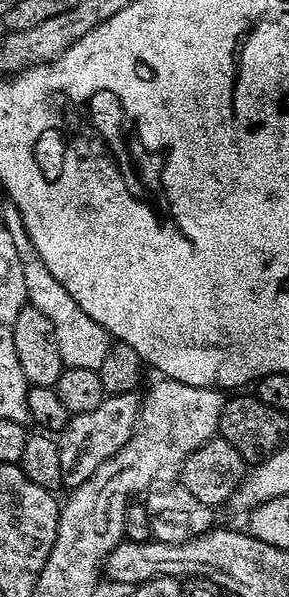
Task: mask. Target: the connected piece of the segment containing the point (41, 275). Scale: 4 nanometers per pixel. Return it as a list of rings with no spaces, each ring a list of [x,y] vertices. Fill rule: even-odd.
[[[36,256],[24,265],[24,284],[29,305],[40,308],[40,312],[44,312],[52,324],[54,342],[60,348],[63,367],[92,368],[97,371],[100,364],[104,364],[104,356],[112,345],[112,339],[106,330],[100,328],[100,324],[96,324],[96,320],[92,320],[92,316],[88,316],[88,312],[84,312],[84,308],[72,300],[72,296],[68,296],[64,284],[60,284],[60,280],[56,280],[56,276],[52,276],[52,272],[48,272],[48,268],[44,268]]]

